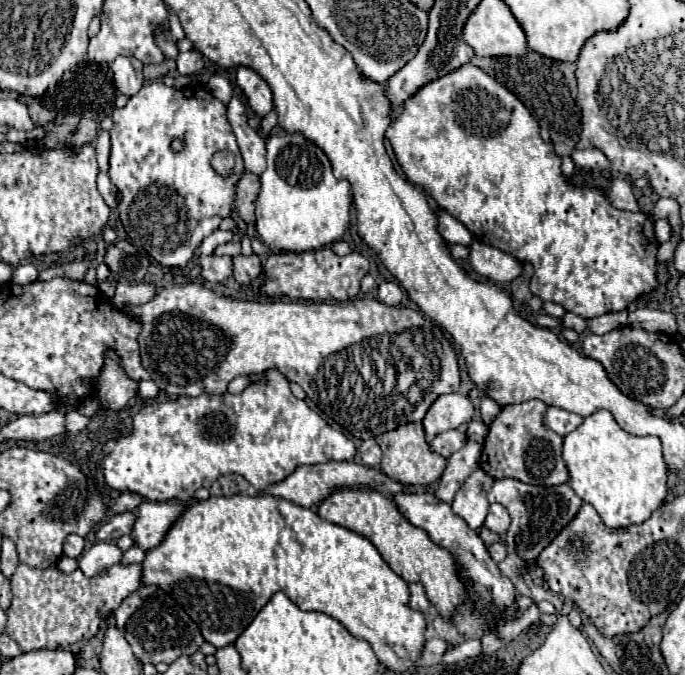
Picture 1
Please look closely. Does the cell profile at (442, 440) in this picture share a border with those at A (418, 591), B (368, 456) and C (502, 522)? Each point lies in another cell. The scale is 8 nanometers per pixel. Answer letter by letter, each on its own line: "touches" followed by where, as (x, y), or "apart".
A: apart
B: apart
C: apart

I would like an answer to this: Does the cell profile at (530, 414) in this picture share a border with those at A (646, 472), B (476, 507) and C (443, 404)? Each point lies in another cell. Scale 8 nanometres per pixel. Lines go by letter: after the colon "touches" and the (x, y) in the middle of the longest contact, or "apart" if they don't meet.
A: touches (564, 460)
B: touches (486, 472)
C: apart

